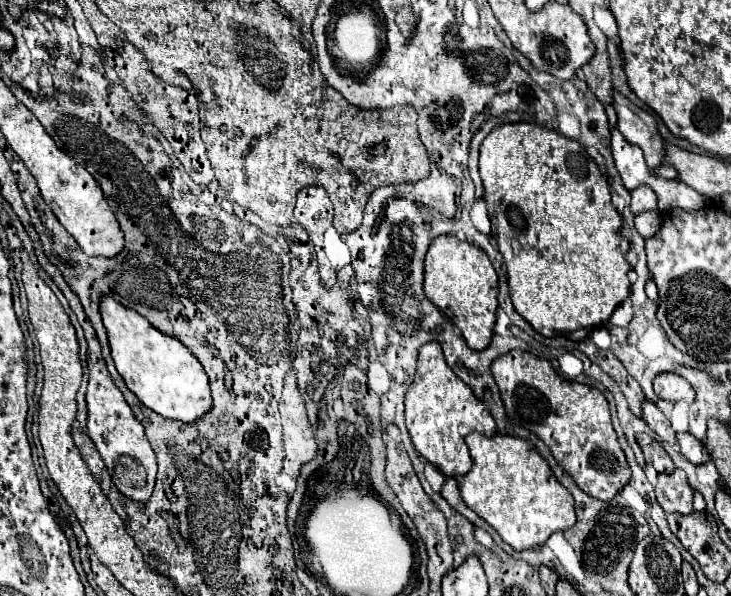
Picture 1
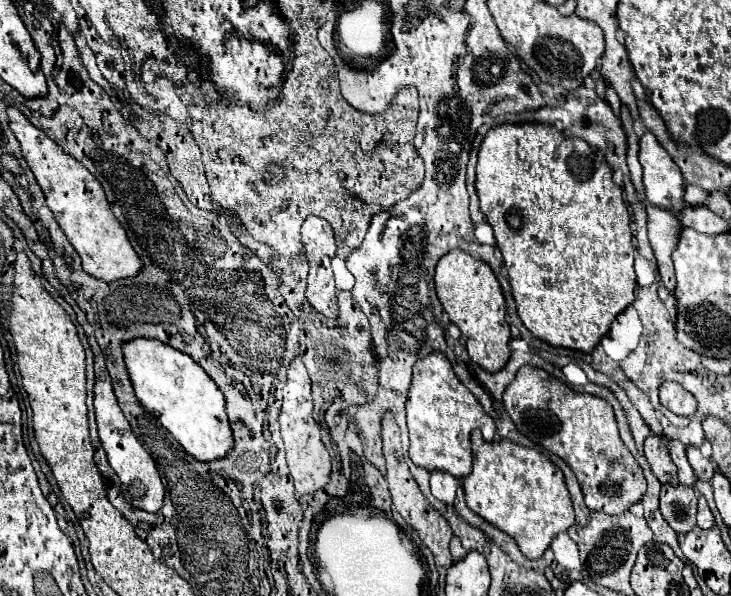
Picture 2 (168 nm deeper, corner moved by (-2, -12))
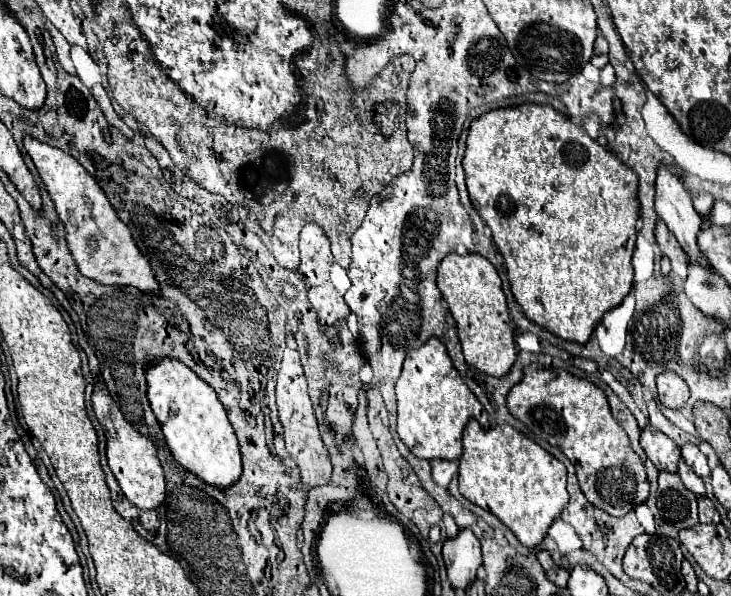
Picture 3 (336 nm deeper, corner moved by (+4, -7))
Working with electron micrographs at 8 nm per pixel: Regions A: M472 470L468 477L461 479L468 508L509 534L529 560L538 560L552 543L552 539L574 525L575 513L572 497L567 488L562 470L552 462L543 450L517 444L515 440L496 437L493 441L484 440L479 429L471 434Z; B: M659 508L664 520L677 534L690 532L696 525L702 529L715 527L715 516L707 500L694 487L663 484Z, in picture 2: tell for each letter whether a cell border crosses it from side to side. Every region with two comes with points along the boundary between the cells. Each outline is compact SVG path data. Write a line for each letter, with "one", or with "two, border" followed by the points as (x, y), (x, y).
A: one
B: two, border (699, 495), (696, 503), (697, 524)

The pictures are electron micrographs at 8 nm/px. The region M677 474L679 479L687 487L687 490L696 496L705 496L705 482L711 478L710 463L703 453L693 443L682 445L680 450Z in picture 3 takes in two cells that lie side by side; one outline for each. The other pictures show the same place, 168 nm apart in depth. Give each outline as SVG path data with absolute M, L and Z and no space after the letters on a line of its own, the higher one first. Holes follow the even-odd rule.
M686 443L682 445L679 453L680 458L686 461L686 464L696 472L698 477L701 477L703 480L711 478L710 463L696 445L693 445L693 443Z
M679 458L677 474L682 483L684 483L684 486L687 487L687 490L692 491L696 496L705 496L704 480L698 477L696 472L682 458Z

